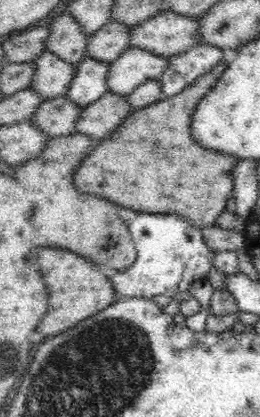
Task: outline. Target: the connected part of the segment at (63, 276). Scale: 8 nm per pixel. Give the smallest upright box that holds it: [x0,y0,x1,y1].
[38,249,116,335]

